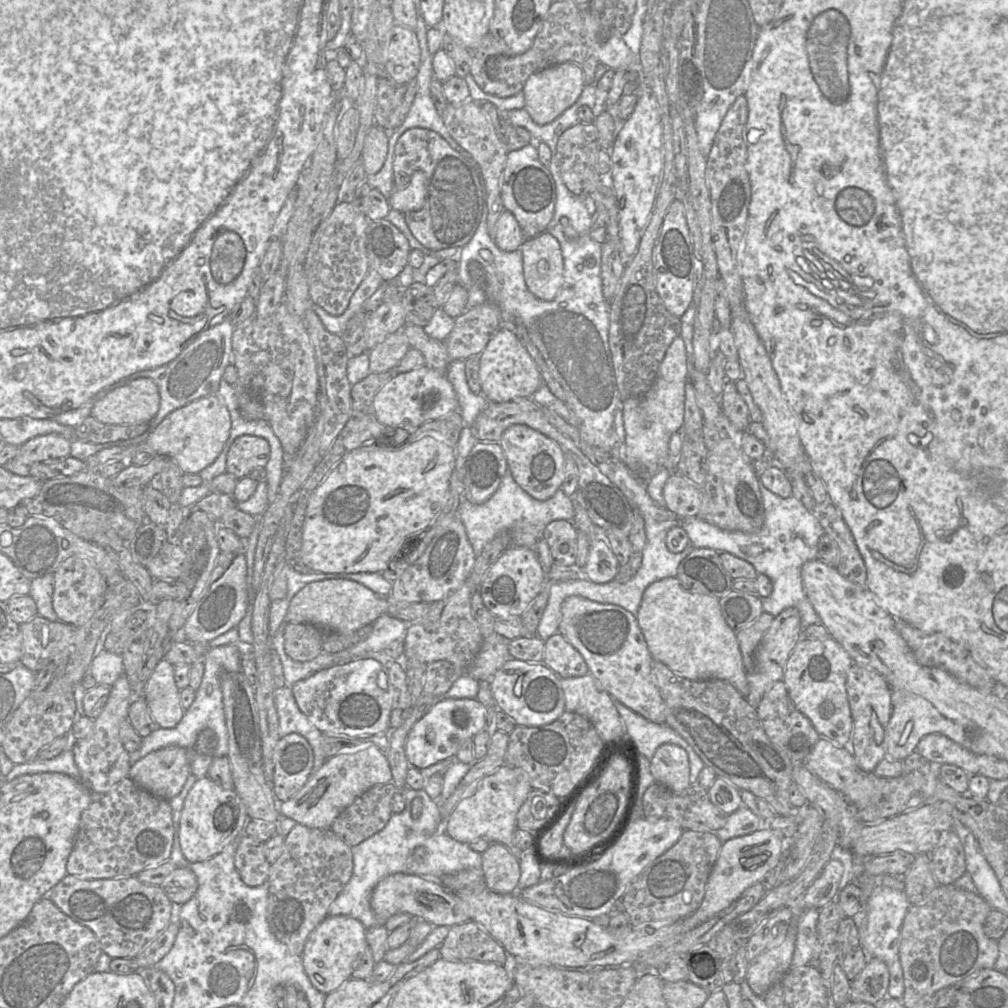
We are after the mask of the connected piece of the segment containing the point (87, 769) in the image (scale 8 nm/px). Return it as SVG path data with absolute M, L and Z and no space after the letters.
M124 673L110 687L104 709L93 719L94 725L91 733L85 738L71 742L74 760L79 770L79 779L91 793L105 794L115 783L128 777L131 767L129 753L120 741L119 728L124 720L128 720L128 709L133 698L134 692Z

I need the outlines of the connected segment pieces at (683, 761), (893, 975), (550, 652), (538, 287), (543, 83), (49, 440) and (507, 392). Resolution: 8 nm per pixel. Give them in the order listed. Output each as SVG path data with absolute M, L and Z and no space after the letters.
M660 745L650 760L650 770L656 782L676 794L683 793L691 786L689 758L678 745Z
M876 885L864 908L853 917L858 929L861 948L868 958L878 958L886 964L890 974L887 993L889 997L898 1000L902 1000L905 990L903 970L899 960L901 929L910 906L904 890Z
M560 632L545 641L543 663L560 678L581 677L589 673L582 655Z
M549 232L525 239L520 250L527 288L538 299L555 298L562 283L564 260L559 241Z
M565 62L537 71L527 79L522 90L525 99L524 108L535 123L544 125L552 122L577 101L585 86L581 66Z
M53 433L40 435L21 445L16 458L28 467L34 463L62 460L70 456L72 440Z
M501 325L479 355L481 394L489 402L508 402L517 398L531 398L543 384L540 371L516 335Z

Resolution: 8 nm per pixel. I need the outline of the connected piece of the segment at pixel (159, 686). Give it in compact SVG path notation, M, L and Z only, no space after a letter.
M162 659L147 679L142 694L157 727L173 728L181 720L185 710L181 706L179 693L174 666Z

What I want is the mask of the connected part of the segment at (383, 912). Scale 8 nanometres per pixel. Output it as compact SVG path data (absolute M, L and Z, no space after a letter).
M394 873L382 879L372 892L371 907L377 917L382 919L408 913L433 926L452 927L471 920L467 903L454 892L445 889L439 881L405 873Z

